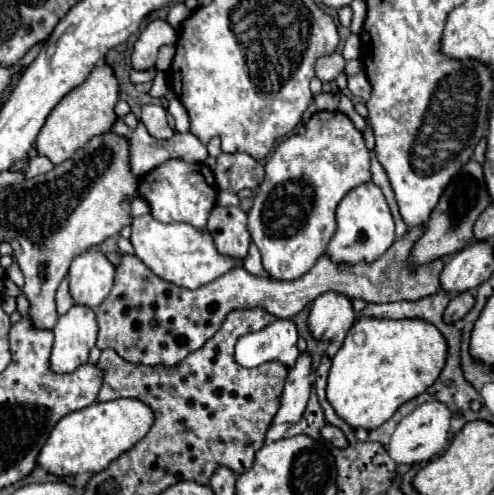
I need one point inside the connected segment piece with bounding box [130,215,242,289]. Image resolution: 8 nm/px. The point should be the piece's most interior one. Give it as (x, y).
(178, 253)

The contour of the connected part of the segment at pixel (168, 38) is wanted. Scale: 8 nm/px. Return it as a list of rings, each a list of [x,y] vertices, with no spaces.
[[[156,19],[152,21],[142,33],[140,39],[134,45],[134,53],[132,53],[132,67],[136,71],[148,71],[156,65],[156,55],[158,49],[162,45],[168,43],[176,43],[178,35],[176,31],[164,21],[164,19]]]

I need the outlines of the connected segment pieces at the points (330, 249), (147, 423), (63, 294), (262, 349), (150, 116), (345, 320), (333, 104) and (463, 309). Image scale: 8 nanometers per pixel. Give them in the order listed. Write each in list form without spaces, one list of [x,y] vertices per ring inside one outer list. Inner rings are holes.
[[[372,181],[362,183],[348,191],[344,199],[336,207],[336,233],[326,247],[326,255],[336,265],[356,265],[356,263],[372,263],[384,255],[384,251],[394,243],[394,217],[390,207]]]
[[[116,399],[108,403],[94,403],[86,409],[68,413],[50,431],[42,451],[38,453],[38,467],[56,477],[74,477],[78,473],[98,473],[104,471],[122,451],[128,451],[146,435],[154,423],[154,413],[150,407],[138,399]]]
[[[64,279],[56,291],[56,307],[58,307],[58,315],[64,315],[72,307],[72,299],[70,299],[70,291],[68,291],[68,279]]]
[[[278,319],[262,331],[248,333],[236,343],[236,361],[242,367],[258,367],[268,361],[280,361],[288,369],[298,359],[296,325],[290,319]]]
[[[142,105],[142,123],[156,139],[170,139],[174,135],[174,129],[168,123],[168,113],[160,105]]]
[[[338,293],[320,295],[308,315],[308,329],[316,341],[344,341],[348,329],[352,327],[356,311],[348,297]]]
[[[322,93],[316,97],[316,107],[320,111],[336,111],[338,109],[338,95],[332,93]]]
[[[460,293],[460,295],[454,295],[444,311],[444,323],[456,323],[460,321],[474,305],[474,295],[472,293]]]

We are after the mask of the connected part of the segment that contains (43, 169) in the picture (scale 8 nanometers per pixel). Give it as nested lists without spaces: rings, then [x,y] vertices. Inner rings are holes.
[[[36,155],[30,159],[30,165],[26,169],[26,177],[34,177],[34,175],[42,175],[54,169],[54,163],[50,163],[50,159],[46,159],[44,155]]]

